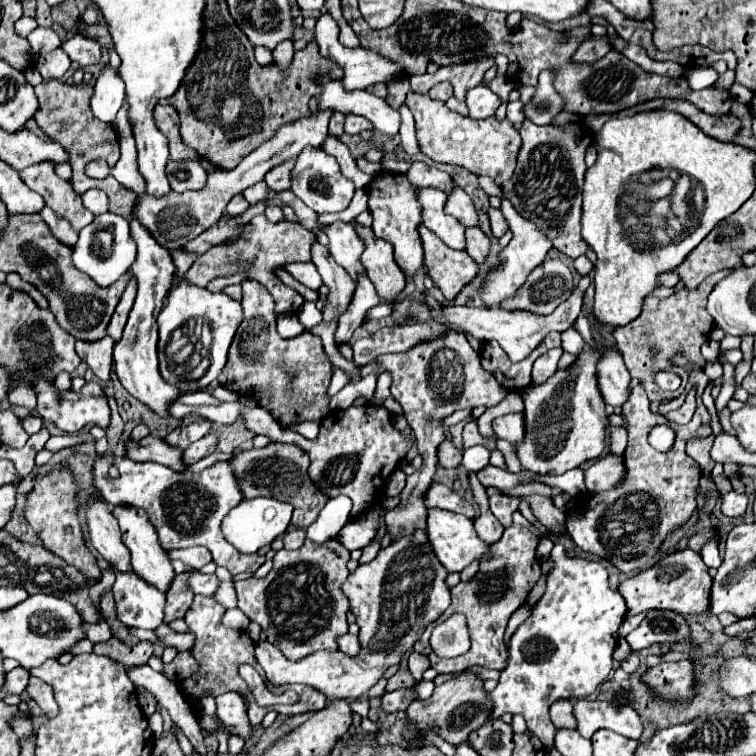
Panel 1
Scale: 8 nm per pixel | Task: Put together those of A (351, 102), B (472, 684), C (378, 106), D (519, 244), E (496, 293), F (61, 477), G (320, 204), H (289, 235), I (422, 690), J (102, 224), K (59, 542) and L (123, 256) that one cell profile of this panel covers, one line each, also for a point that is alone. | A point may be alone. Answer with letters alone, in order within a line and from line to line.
A C
B
D E
F K
G
H
I
J L

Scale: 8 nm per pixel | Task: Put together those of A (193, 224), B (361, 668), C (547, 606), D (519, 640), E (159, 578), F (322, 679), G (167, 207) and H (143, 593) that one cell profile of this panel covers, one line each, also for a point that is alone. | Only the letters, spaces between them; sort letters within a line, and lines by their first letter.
A G
B F
C D
E
H

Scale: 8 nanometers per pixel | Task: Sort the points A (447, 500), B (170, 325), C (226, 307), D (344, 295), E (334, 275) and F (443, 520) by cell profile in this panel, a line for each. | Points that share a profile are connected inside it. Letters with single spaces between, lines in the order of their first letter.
A
B C
D E
F

